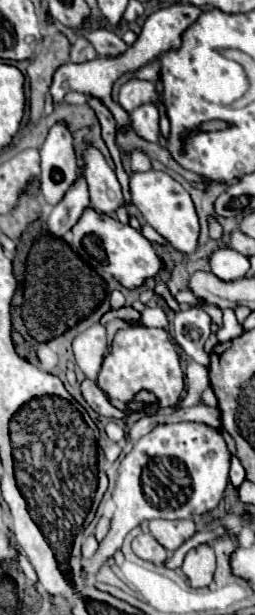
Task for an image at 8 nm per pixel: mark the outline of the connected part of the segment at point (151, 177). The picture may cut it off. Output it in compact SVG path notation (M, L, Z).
M147 171L147 173L129 173L129 193L133 205L141 211L145 221L163 235L171 247L175 247L181 253L193 253L197 249L197 237L199 237L199 219L191 201L191 195L171 179L163 171Z

